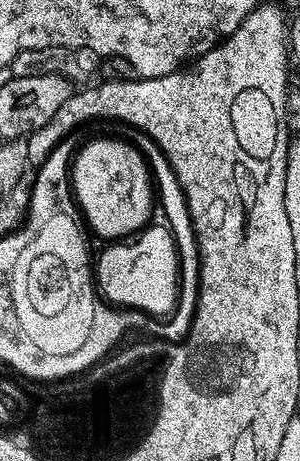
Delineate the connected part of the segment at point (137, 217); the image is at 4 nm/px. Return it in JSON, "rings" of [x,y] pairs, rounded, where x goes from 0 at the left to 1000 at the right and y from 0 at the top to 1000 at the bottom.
{"rings":[[[340,258],[260,271],[243,282],[237,319],[243,319],[243,334],[257,341],[250,354],[237,354],[237,358],[250,358],[257,449],[277,458],[297,486],[293,503],[313,505],[320,527],[423,527],[443,497],[477,479],[477,471],[490,462],[557,501],[563,518],[597,514],[597,503],[580,497],[577,477],[567,477],[553,456],[537,393],[527,390],[523,367],[513,367],[510,349],[437,302],[437,293],[410,289],[407,269],[367,267]]]}

